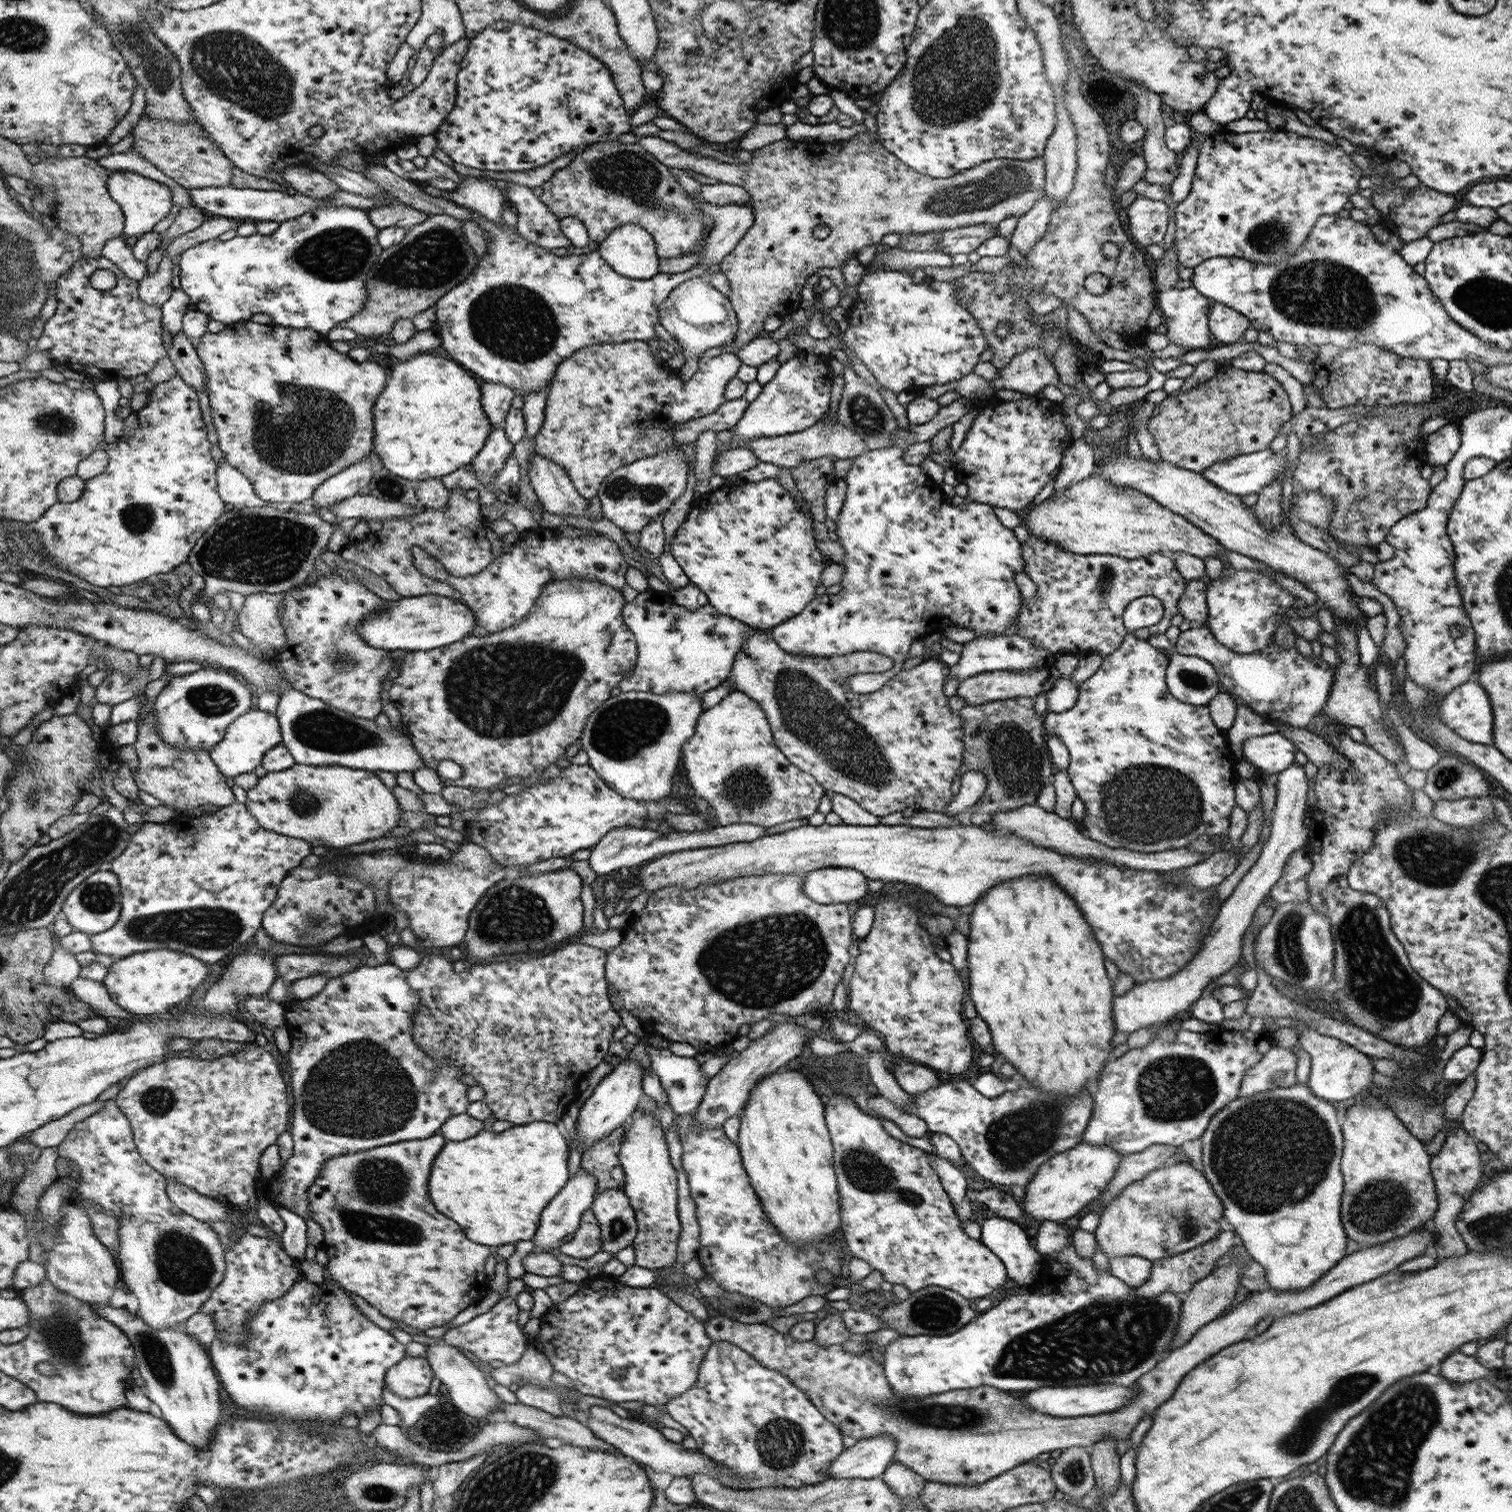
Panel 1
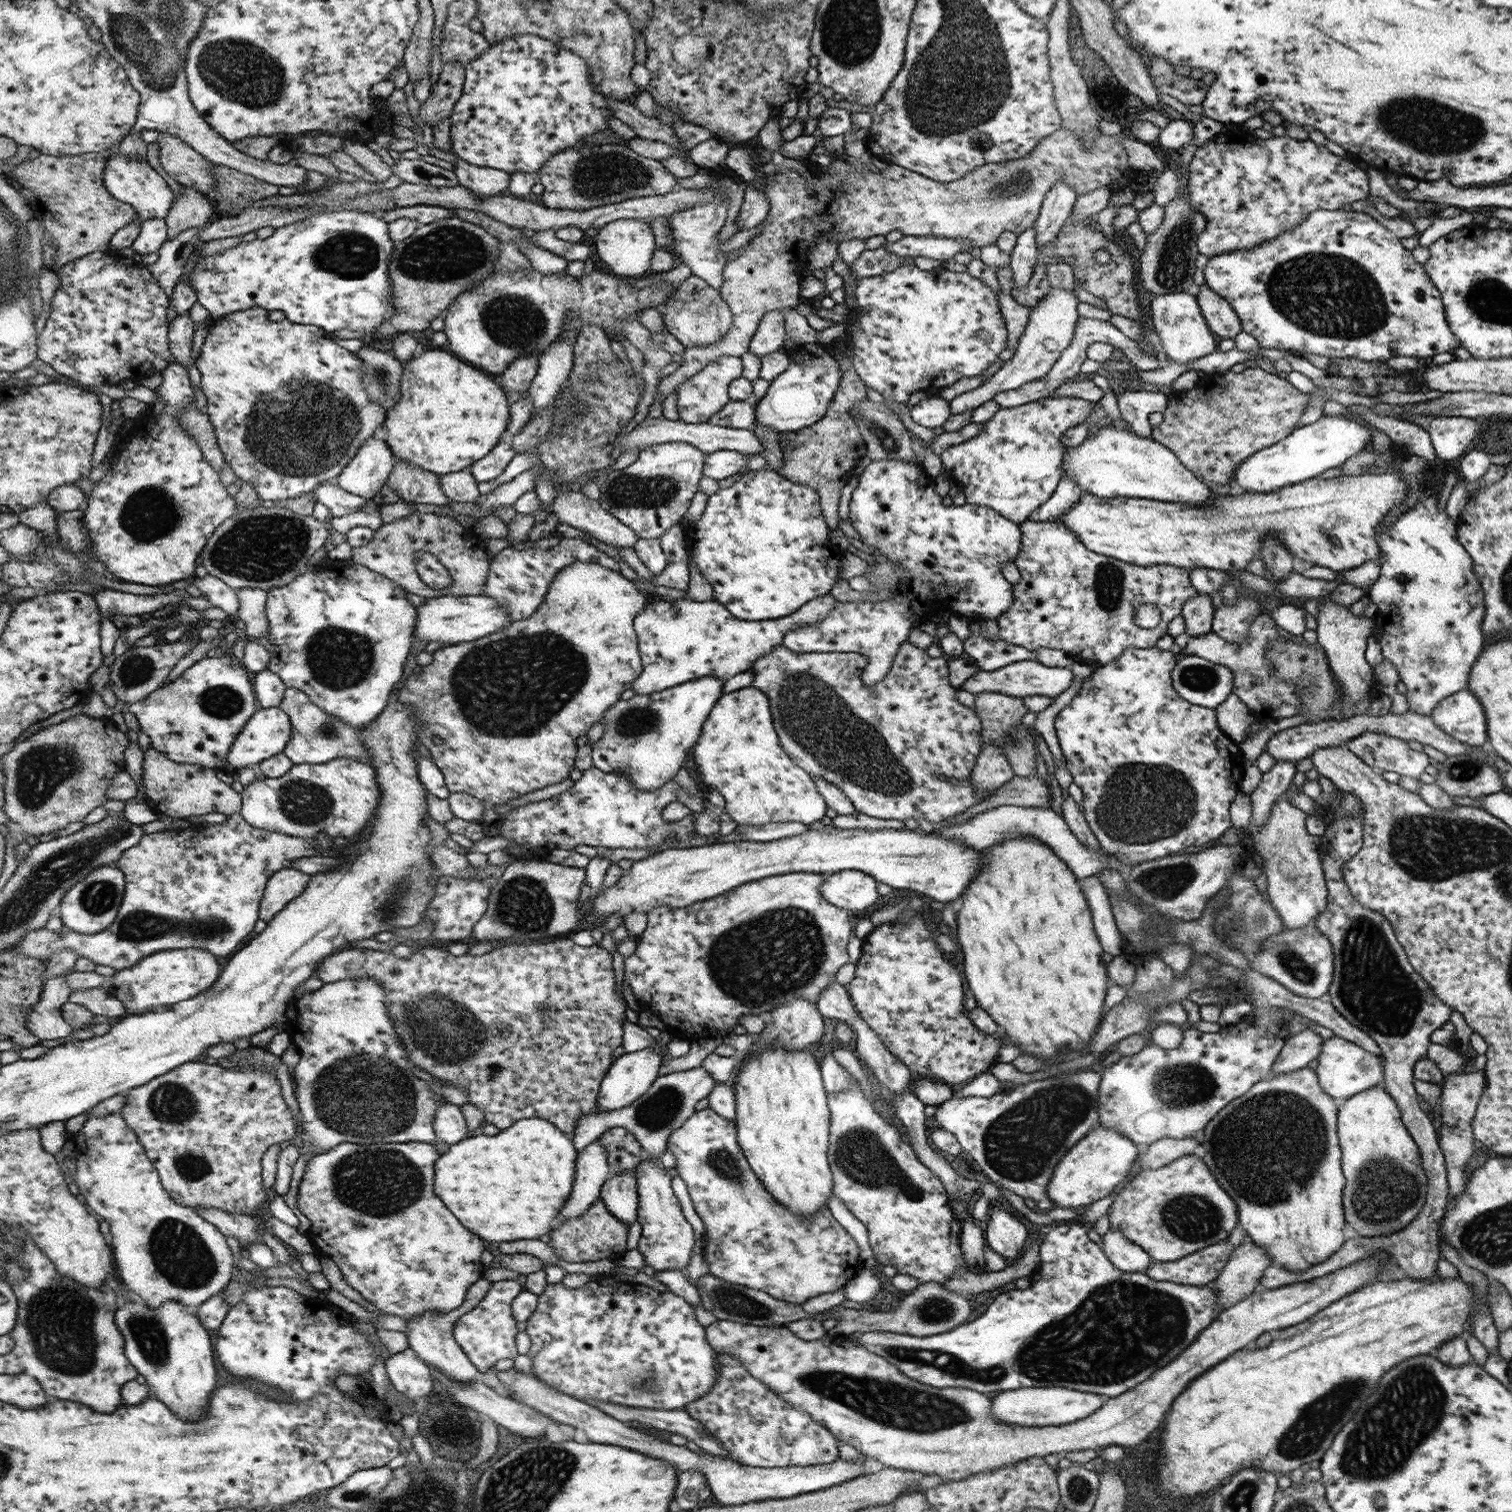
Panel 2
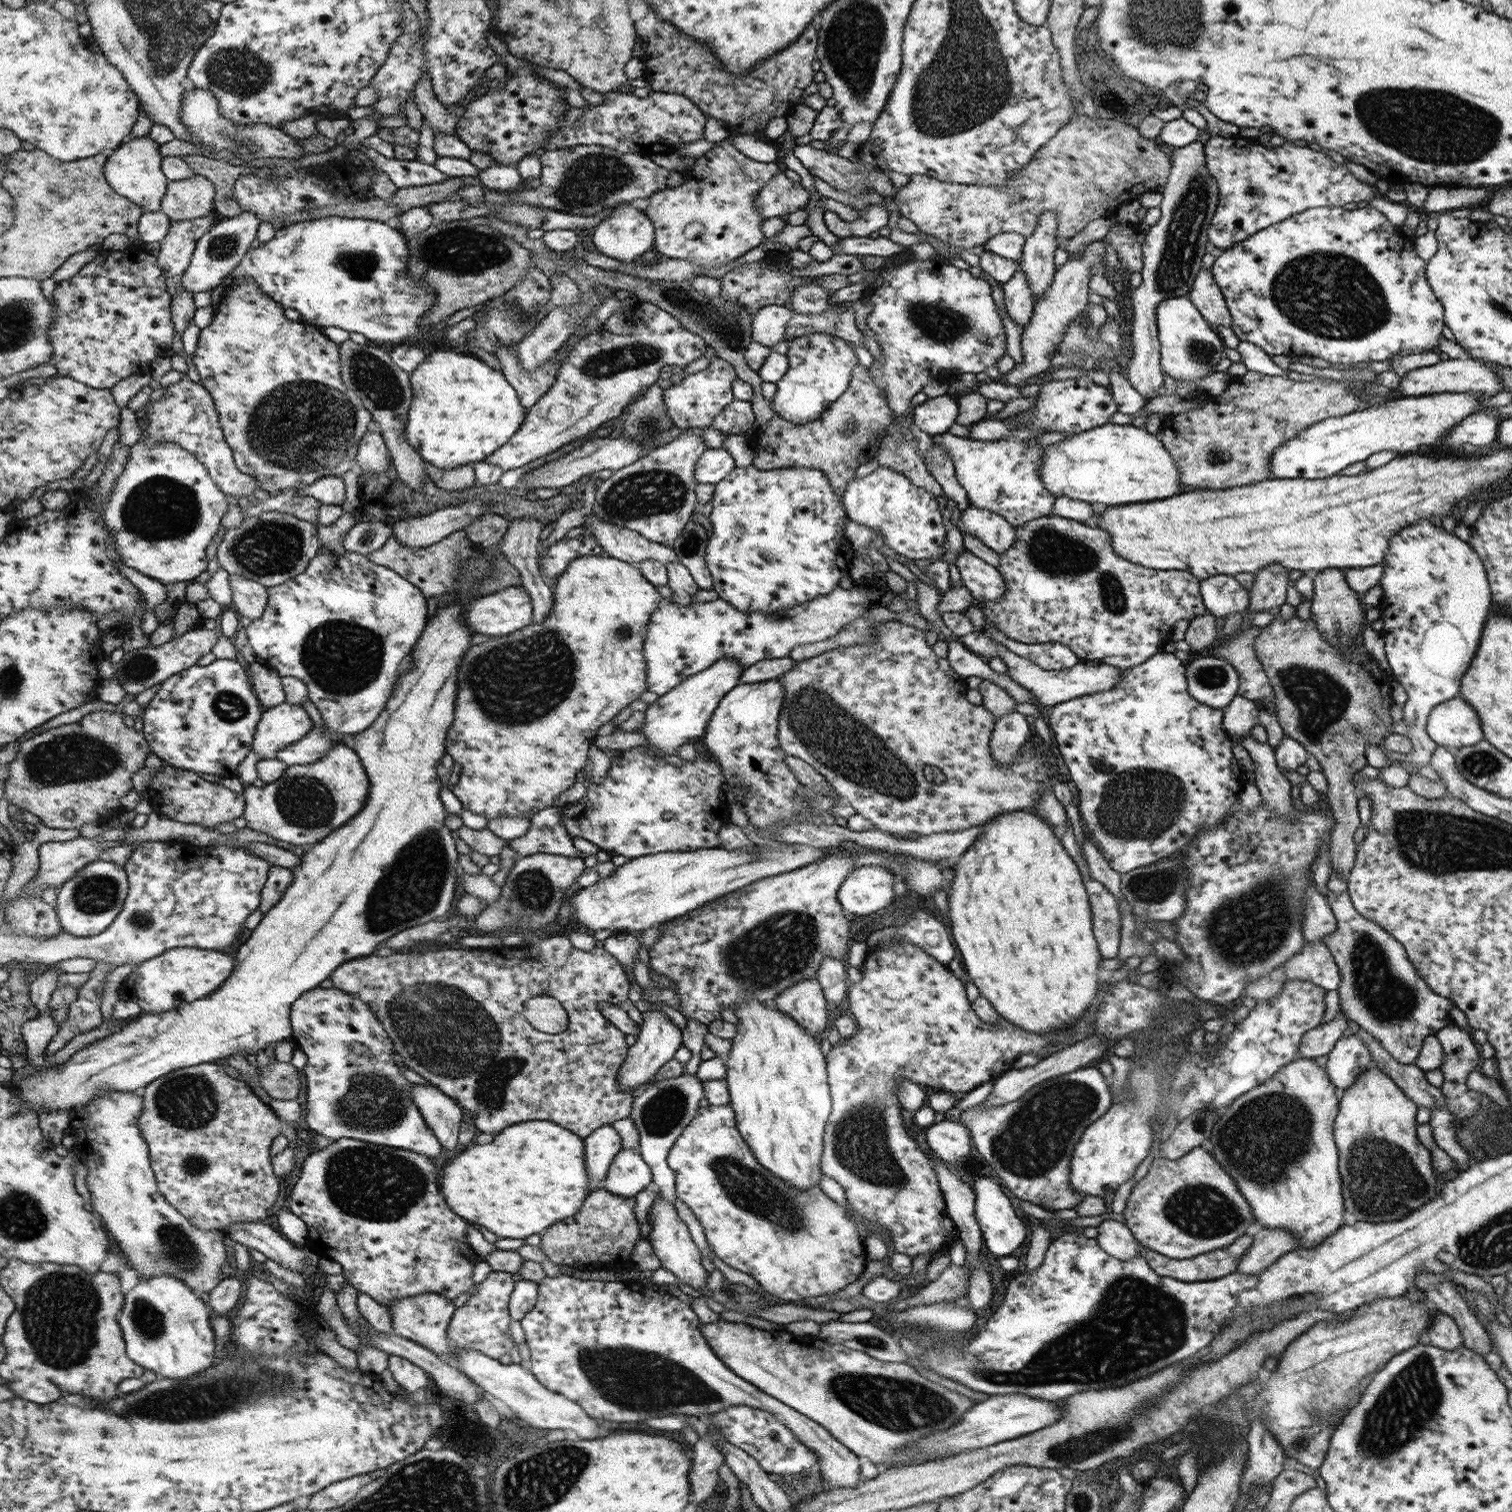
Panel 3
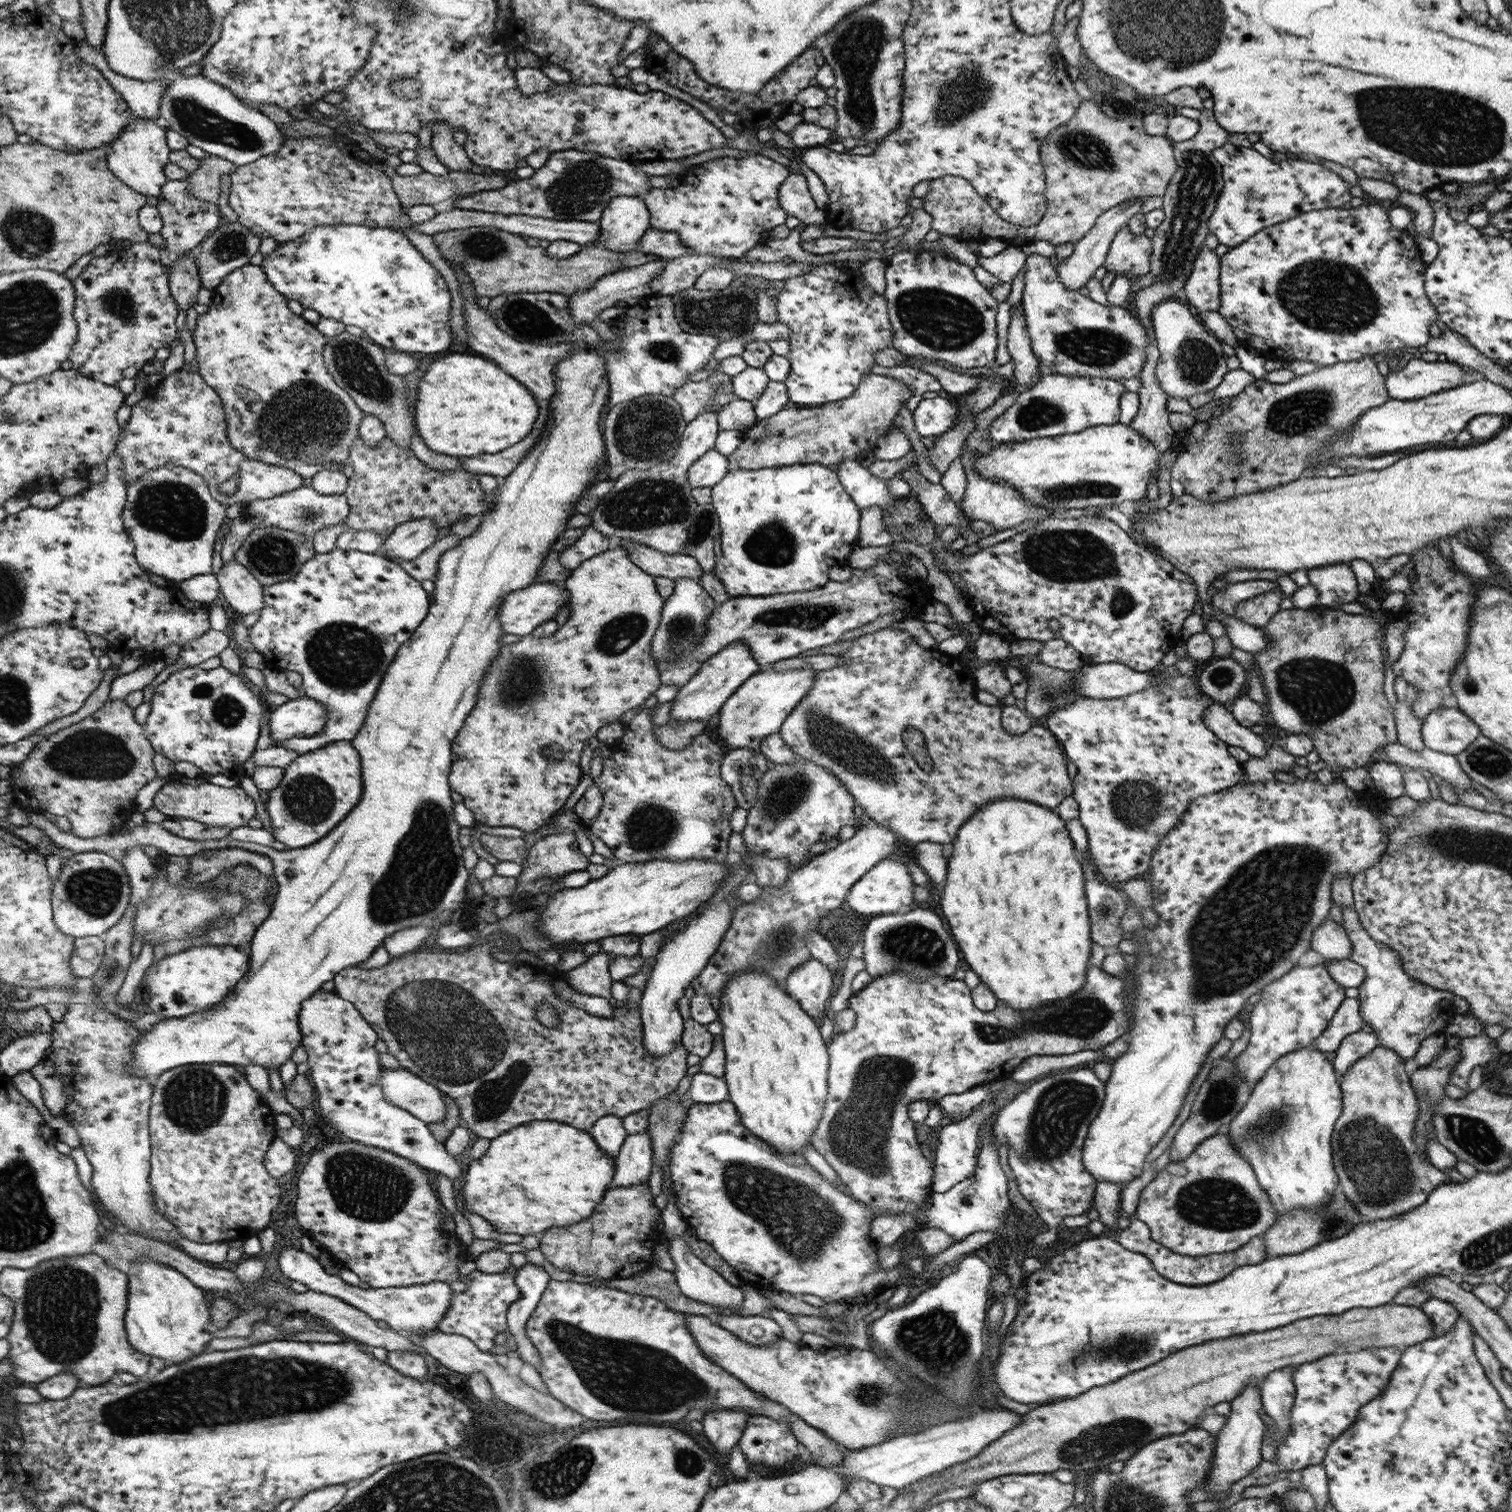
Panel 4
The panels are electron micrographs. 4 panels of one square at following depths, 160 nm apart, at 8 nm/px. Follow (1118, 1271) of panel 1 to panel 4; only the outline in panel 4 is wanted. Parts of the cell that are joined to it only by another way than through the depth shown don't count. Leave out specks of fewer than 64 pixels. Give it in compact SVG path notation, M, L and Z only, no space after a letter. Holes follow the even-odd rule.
M1098 1181L1093 1198L1093 1206L1099 1212L1100 1220L1105 1224L1107 1231L1109 1226L1120 1228L1117 1225L1117 1206L1121 1204L1121 1194L1123 1186L1110 1181Z

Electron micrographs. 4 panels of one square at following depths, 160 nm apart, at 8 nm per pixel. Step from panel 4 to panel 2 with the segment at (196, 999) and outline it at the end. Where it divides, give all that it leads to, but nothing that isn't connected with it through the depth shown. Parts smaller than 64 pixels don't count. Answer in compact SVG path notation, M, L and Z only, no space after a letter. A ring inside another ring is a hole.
M197 948L161 950L146 956L136 965L116 971L109 979L108 992L125 1004L128 1015L142 1015L171 1008L204 993L220 976L218 956Z

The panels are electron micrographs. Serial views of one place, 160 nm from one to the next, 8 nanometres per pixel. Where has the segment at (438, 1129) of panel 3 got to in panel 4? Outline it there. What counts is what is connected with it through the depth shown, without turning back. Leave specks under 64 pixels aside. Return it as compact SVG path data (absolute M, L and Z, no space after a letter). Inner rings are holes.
M399 1067L383 1068L381 1089L385 1099L394 1106L412 1114L427 1124L442 1122L446 1118L443 1092L422 1080L417 1074Z

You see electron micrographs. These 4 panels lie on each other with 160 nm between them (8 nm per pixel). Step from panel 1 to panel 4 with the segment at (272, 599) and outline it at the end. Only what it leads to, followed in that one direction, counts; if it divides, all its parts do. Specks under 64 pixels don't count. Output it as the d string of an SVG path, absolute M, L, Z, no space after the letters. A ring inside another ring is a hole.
M224 558L215 578L226 602L240 615L258 612L264 606L263 585L233 558Z

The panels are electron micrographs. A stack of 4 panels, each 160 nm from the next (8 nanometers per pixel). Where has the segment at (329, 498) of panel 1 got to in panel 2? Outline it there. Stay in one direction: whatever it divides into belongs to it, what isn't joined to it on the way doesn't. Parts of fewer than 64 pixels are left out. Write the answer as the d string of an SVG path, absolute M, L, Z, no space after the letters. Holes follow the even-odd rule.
M372 436L360 446L349 466L334 482L350 494L372 499L387 484L395 459L386 442Z

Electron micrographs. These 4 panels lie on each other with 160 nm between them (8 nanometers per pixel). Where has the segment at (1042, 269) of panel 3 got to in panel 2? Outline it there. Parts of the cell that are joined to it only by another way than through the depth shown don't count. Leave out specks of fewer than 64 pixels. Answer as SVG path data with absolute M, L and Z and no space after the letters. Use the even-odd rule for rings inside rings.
M1060 179L1052 190L1046 193L1038 218L1035 220L1036 242L1039 250L1040 246L1053 242L1058 236L1060 229L1072 213L1076 198L1077 194L1064 179Z

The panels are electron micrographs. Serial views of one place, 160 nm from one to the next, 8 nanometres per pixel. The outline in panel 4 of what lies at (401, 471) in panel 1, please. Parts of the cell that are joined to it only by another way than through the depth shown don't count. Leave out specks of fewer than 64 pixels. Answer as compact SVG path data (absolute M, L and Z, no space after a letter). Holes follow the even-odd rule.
M450 353L427 367L419 382L415 426L435 451L456 458L496 454L533 432L541 402L496 364L481 355Z

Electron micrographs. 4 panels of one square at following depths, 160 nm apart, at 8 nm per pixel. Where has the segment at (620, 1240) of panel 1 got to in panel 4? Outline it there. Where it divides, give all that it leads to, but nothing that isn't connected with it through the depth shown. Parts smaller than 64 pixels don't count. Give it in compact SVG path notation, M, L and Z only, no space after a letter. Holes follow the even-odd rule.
M646 1131L628 1135L615 1156L615 1178L613 1187L638 1185L648 1182L652 1172L653 1140Z

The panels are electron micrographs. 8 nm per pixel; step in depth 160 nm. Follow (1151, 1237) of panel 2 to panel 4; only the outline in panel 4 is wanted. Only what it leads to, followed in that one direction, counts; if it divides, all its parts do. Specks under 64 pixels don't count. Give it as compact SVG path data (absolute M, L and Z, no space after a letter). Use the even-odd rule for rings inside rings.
M1222 1129L1210 1138L1203 1140L1190 1156L1187 1156L1182 1161L1171 1161L1166 1165L1163 1170L1157 1172L1156 1177L1144 1188L1140 1194L1139 1203L1136 1209L1136 1216L1142 1222L1145 1222L1149 1226L1151 1237L1160 1244L1163 1244L1176 1252L1176 1254L1182 1254L1182 1256L1207 1256L1210 1254L1221 1254L1224 1252L1233 1252L1238 1250L1241 1246L1244 1246L1247 1242L1250 1242L1252 1238L1258 1235L1263 1235L1267 1230L1272 1228L1272 1225L1277 1221L1277 1212L1267 1196L1266 1191L1260 1186L1258 1179L1256 1178L1252 1165L1247 1161L1247 1158L1239 1153L1239 1150L1231 1143L1229 1136L1226 1134L1226 1130Z

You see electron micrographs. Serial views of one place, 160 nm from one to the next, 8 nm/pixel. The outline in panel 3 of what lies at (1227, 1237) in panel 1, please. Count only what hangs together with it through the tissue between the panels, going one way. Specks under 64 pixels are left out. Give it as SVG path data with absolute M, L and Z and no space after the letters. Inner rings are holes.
M1245 1234L1224 1249L1182 1260L1166 1258L1147 1246L1140 1246L1140 1254L1157 1276L1178 1279L1180 1282L1204 1282L1222 1278L1236 1270L1239 1260L1252 1243L1253 1236Z

